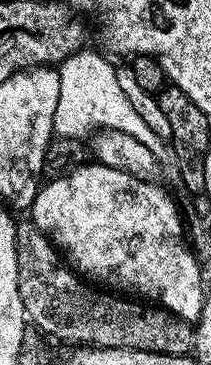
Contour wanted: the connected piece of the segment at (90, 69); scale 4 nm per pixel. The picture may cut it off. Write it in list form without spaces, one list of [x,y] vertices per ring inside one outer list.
[[[84,47],[78,53],[71,53],[59,62],[57,70],[60,77],[60,95],[58,96],[56,115],[53,116],[53,129],[56,138],[75,137],[87,139],[97,129],[116,129],[125,135],[133,135],[133,139],[145,143],[149,151],[161,163],[172,160],[173,153],[168,142],[157,136],[154,131],[133,111],[133,103],[125,99],[125,91],[117,83],[116,66],[110,65],[99,53],[90,47]]]

